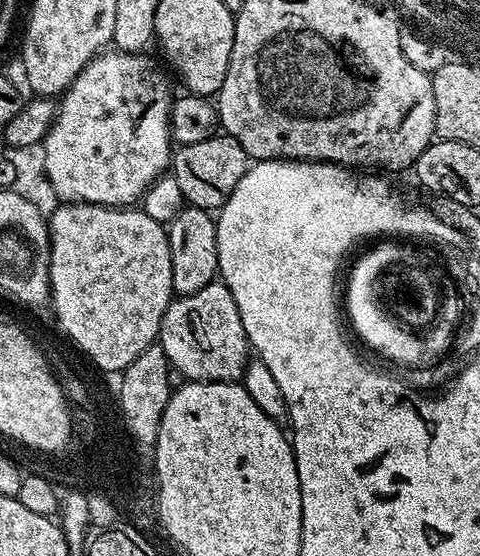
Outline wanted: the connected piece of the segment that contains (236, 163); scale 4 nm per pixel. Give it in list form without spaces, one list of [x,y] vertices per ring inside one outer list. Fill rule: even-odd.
[[[216,132],[209,140],[179,146],[174,151],[169,170],[181,188],[186,205],[208,212],[218,212],[223,209],[229,196],[233,196],[233,188],[241,184],[241,176],[245,176],[248,165],[245,148],[241,148],[241,144],[237,144],[237,140],[233,140],[233,136],[226,132]]]

